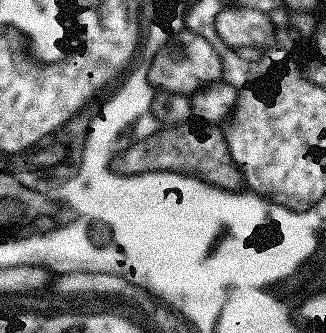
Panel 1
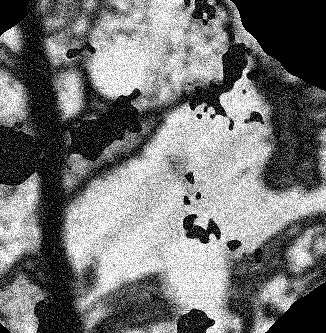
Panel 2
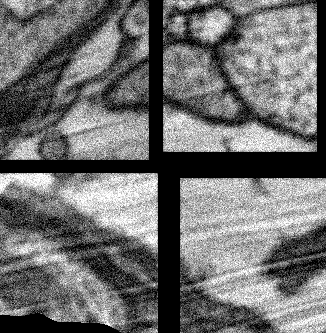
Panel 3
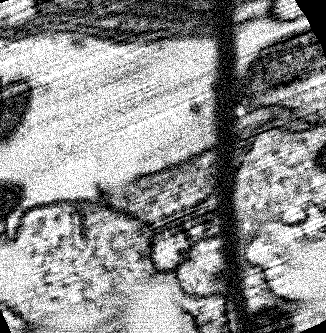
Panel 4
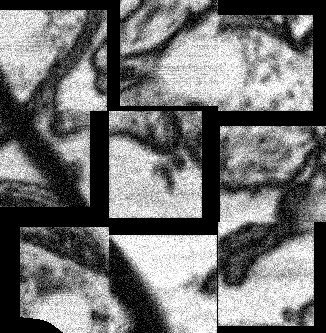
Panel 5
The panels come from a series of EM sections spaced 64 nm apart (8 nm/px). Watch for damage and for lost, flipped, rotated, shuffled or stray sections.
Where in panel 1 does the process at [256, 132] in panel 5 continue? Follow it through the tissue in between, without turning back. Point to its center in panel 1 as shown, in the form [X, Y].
[284, 135]

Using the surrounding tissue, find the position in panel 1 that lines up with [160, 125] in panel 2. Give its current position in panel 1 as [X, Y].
[240, 194]

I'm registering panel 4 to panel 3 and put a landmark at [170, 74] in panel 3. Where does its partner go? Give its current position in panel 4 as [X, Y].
[180, 188]

